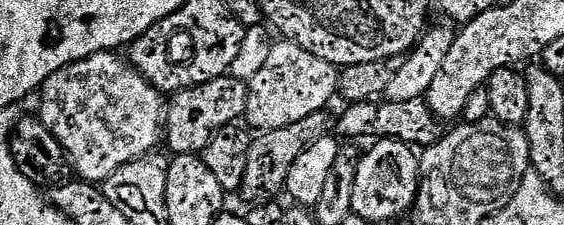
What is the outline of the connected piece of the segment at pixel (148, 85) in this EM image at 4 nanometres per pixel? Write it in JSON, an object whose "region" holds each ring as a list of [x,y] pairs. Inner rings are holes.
{"region":[[[111,51],[109,53],[97,53],[92,55],[88,59],[80,59],[76,63],[72,63],[68,67],[64,67],[60,71],[56,71],[56,75],[52,75],[49,79],[42,84],[40,90],[40,96],[42,96],[42,106],[36,110],[37,116],[44,123],[44,127],[48,127],[48,131],[52,131],[52,135],[56,138],[64,147],[69,164],[72,166],[79,178],[87,183],[104,183],[112,176],[116,171],[120,171],[122,167],[132,163],[133,161],[139,161],[142,157],[153,154],[154,149],[158,145],[158,140],[163,140],[164,137],[164,97],[160,90],[157,89],[153,83],[146,78],[139,69],[134,68],[130,64],[129,60],[118,58],[117,52]]]}

